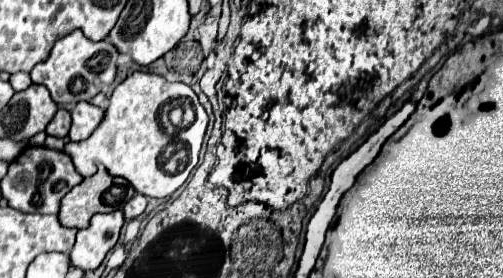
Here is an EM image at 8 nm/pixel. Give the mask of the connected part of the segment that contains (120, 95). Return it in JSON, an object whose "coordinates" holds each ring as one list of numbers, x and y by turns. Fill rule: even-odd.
{"coordinates":[[134,72,124,82,120,82,116,86,116,90,112,92,110,106,106,108,106,116,100,122,100,126,86,140,80,140,80,142,68,140,64,146,64,152,68,152,68,156,76,164,76,170,84,178,94,176,98,172,98,164,102,164,112,176,126,178,136,188,136,192,150,196,150,198,166,198,166,196,172,196,186,182,190,170,196,166,200,146,202,146,202,140,206,134,206,126,208,126,208,114,206,114,204,106,198,102,198,96,190,86,186,86,182,82,170,84,170,82,166,82,164,76,158,76,152,72],[174,98,188,98,188,102,194,108,196,120,192,126,188,126,180,134,168,136,160,126,158,110,162,104,166,104],[174,140,184,142,188,146,190,156,188,156,186,168,182,168,174,174,168,174,160,164,160,156,162,156,164,148,170,146]]}

